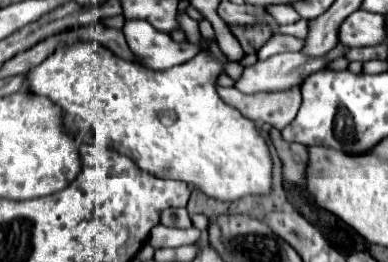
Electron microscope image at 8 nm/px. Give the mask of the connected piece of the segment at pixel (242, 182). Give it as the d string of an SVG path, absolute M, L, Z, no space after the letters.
M75 43L75 45L69 45L69 47L61 47L57 49L57 53L51 55L51 59L45 59L45 63L37 65L35 69L31 69L27 73L27 89L31 93L37 93L37 95L45 95L49 97L53 103L57 103L63 111L65 111L65 127L69 133L79 133L85 141L87 141L87 131L95 137L103 137L115 151L121 151L123 155L127 155L131 161L135 161L135 165L143 171L149 171L151 175L155 177L161 177L161 179L179 179L179 181L185 181L187 185L193 185L197 187L201 193L205 193L207 197L211 199L217 199L217 201L237 201L241 197L247 197L247 195L271 195L271 169L273 169L273 161L271 161L271 151L269 151L269 145L267 141L261 137L261 133L257 131L255 123L251 119L245 119L241 117L241 113L227 105L219 93L217 93L217 77L219 73L223 71L223 65L219 61L215 61L209 51L201 51L197 57L193 57L189 63L183 63L183 65L177 65L177 67L171 67L169 71L149 71L147 67L141 67L133 61L125 61L117 55L113 55L109 49L101 47L99 43Z

